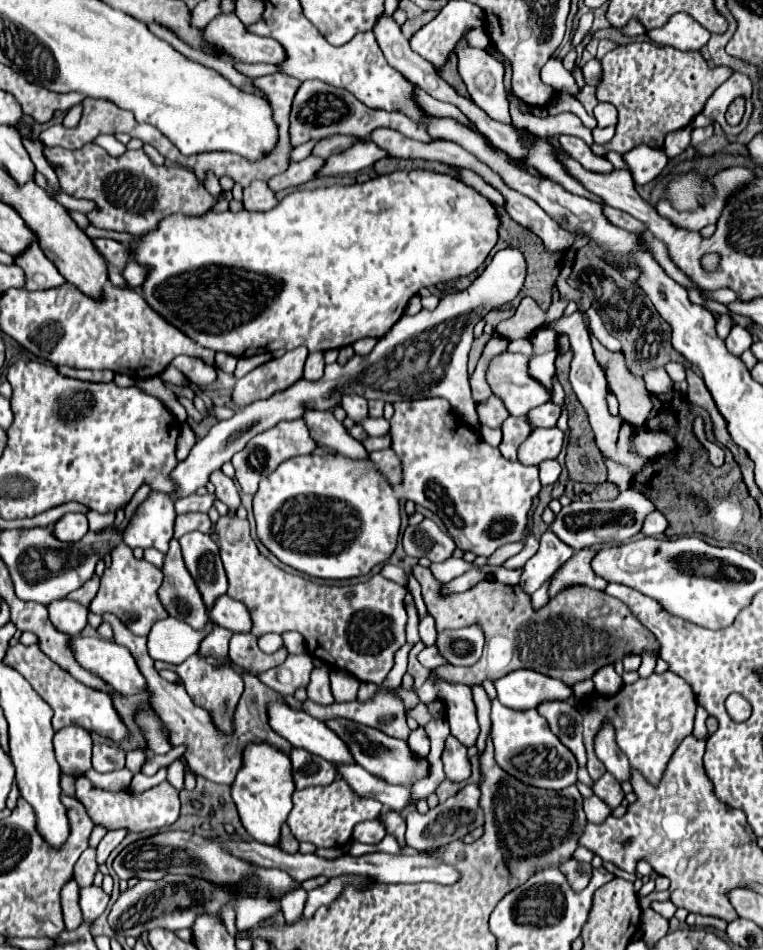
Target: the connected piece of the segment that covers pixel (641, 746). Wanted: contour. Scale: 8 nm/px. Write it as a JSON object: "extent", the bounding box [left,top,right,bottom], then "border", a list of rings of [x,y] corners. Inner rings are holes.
{"extent":[582,672,696,782],"border":[[[672,672],[664,674],[652,674],[646,680],[638,680],[634,684],[622,686],[622,690],[610,698],[602,696],[590,696],[586,698],[588,712],[582,714],[584,718],[584,744],[588,752],[588,772],[594,776],[602,776],[604,764],[594,754],[594,736],[598,734],[604,718],[612,722],[616,728],[616,742],[620,750],[628,756],[630,766],[640,770],[644,776],[648,776],[652,782],[660,780],[660,774],[664,774],[668,760],[672,758],[678,744],[692,732],[694,728],[694,716],[696,716],[696,698],[692,690],[688,690],[688,684],[682,678],[676,678]]]}

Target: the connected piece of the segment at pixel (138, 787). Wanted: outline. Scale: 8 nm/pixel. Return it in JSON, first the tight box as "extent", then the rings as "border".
{"extent":[129,768,166,794],"border":[[[162,768],[156,776],[152,777],[147,777],[146,775],[139,773],[133,776],[129,790],[134,794],[142,793],[147,789],[156,786],[156,784],[160,784],[162,780],[166,780],[166,768]]]}

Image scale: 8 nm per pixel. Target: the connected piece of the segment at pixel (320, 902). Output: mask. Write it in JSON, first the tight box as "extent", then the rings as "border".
{"extent":[304,874,374,916],"border":[[[344,874],[338,878],[330,878],[328,884],[310,890],[308,892],[308,900],[306,900],[306,908],[304,908],[304,916],[312,916],[320,906],[326,906],[334,900],[340,898],[340,892],[344,892],[346,886],[354,886],[356,890],[364,890],[368,884],[372,884],[374,880],[368,876],[358,876],[358,874]]]}

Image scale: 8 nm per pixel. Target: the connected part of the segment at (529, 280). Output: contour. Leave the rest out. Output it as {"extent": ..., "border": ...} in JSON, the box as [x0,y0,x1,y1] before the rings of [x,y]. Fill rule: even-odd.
{"extent":[492,206,564,310],"border":[[[496,206],[496,212],[498,212],[498,218],[500,218],[502,224],[500,224],[500,228],[498,228],[498,234],[500,234],[500,236],[498,236],[498,244],[496,244],[496,248],[492,250],[492,254],[494,254],[496,250],[502,250],[502,248],[516,248],[516,250],[520,250],[520,252],[524,254],[524,258],[526,258],[526,262],[528,262],[526,284],[524,284],[522,292],[518,294],[518,298],[514,300],[514,306],[512,306],[512,308],[516,308],[516,306],[518,306],[516,302],[520,302],[524,296],[532,296],[532,298],[540,304],[542,310],[548,310],[548,306],[550,306],[550,302],[552,302],[552,290],[554,290],[556,280],[558,280],[558,274],[560,274],[560,270],[562,270],[564,252],[550,252],[550,250],[546,250],[544,244],[542,244],[542,240],[540,240],[534,232],[530,232],[528,228],[518,226],[518,224],[514,224],[514,222],[510,222],[508,216],[506,216],[506,212],[504,212],[500,206]]]}

